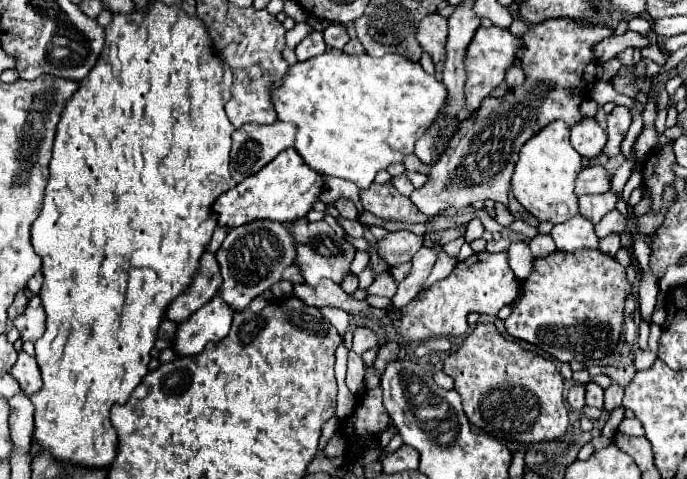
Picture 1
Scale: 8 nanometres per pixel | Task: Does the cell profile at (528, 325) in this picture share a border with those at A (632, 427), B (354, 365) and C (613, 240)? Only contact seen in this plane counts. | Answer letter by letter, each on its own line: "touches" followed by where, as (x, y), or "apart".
A: apart
B: apart
C: touches (605, 253)

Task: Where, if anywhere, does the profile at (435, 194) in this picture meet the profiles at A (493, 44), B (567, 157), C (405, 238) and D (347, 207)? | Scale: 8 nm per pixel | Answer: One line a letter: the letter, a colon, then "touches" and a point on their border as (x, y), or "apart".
A: touches (476, 110)
B: touches (526, 142)
C: apart
D: apart

